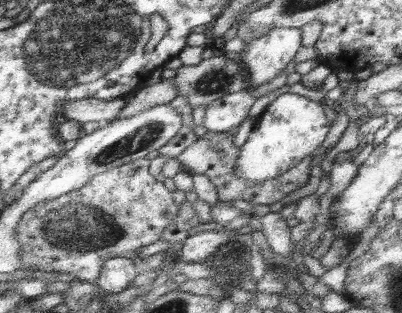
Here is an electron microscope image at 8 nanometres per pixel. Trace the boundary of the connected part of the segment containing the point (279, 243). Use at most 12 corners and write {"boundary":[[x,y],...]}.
{"boundary":[[280,212],[258,217],[272,251],[290,257],[290,227]]}

